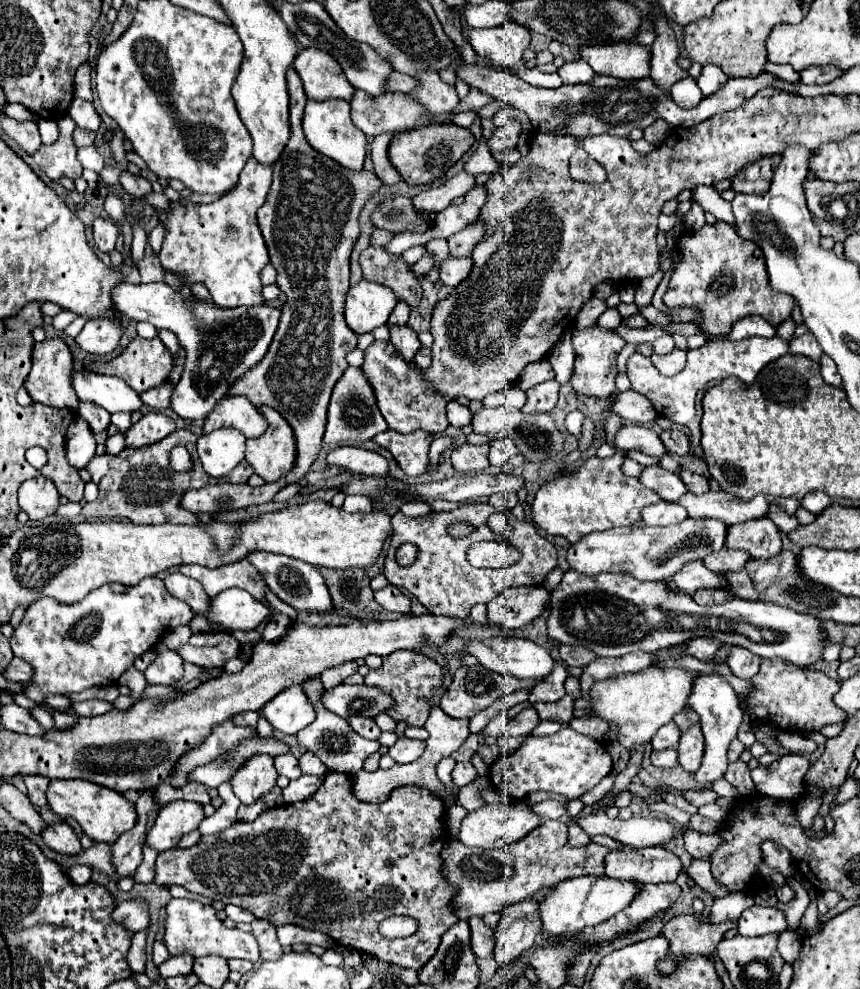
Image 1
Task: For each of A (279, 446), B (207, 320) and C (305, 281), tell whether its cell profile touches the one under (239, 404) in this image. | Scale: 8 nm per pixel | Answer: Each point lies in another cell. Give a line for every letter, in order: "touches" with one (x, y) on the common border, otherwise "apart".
A: touches (267, 423)
B: touches (214, 408)
C: touches (247, 398)

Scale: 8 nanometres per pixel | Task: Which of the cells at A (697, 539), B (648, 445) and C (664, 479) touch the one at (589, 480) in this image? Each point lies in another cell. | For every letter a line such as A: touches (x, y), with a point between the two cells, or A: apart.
A: touches (600, 530)
B: touches (620, 447)
C: touches (648, 488)

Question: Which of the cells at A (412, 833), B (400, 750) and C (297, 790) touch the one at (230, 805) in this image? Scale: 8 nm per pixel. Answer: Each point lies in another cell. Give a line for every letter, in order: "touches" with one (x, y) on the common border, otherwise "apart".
A: touches (220, 831)
B: apart
C: apart

